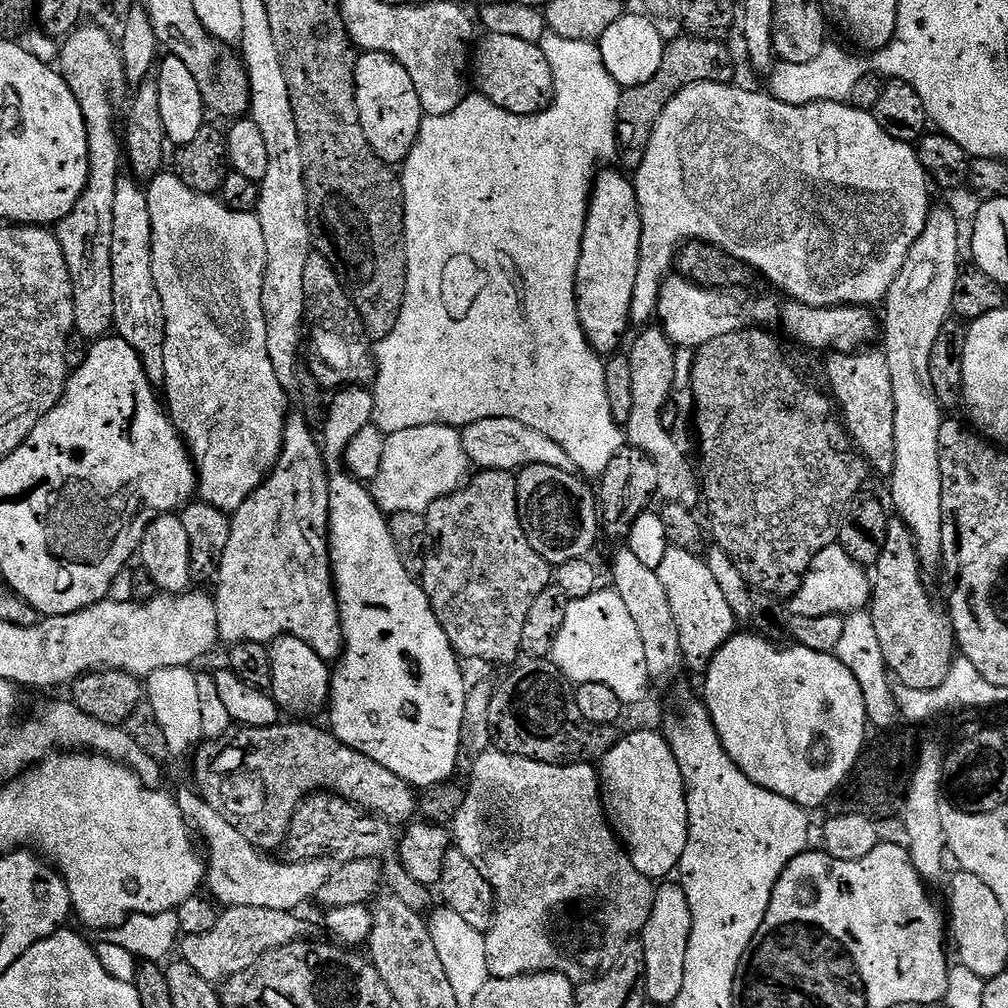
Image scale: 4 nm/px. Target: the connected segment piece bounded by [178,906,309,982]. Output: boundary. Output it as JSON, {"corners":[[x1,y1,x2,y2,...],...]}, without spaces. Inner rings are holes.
{"corners":[[262,906,225,907,220,912,218,922,214,922,214,930,206,930,206,934,184,936,179,941,178,952,185,962,198,970,198,974,202,974,202,978,223,982,254,966,262,954,305,939,309,935,308,924,298,917,296,912,266,910]]}

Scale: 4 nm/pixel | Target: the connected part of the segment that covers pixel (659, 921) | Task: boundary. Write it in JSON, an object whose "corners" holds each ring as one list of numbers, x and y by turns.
{"corners":[[676,882,661,883,657,887,656,901,642,933,644,981,651,1003,667,1006,674,1002,674,998,678,998,678,994,682,994,682,978,686,978,686,950,691,929,690,902,683,888]]}

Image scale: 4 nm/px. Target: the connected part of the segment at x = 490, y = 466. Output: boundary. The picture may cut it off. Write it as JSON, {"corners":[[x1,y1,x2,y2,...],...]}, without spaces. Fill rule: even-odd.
{"corners":[[482,418,482,422,465,426,460,437,469,461,480,470,506,470,516,474,521,468,531,464,545,464,558,470,576,472,574,462,570,462,570,454,566,454,566,450,562,450,558,442,546,438,546,434,533,430,531,426,514,422,514,418]]}

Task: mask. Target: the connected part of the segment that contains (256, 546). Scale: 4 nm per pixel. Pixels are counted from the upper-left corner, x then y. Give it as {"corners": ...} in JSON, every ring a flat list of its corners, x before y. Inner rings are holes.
{"corners":[[296,414,289,415,284,427,284,441,278,462,272,467,268,477,256,487,254,494,250,494,250,498,246,498,246,502,242,502,242,506,238,506,238,510,231,513,231,518,230,542,226,546,226,554,222,554,220,568,214,577,214,585,216,584,214,599,218,610,220,640,223,643,226,642,225,645,228,646,242,642,258,642,267,645,280,636,293,636,294,638,302,638,302,642,306,642,306,646,310,646,310,650,314,650,314,654,318,654,323,660,339,661,344,651,344,635,340,621,340,607,336,601,336,585,332,583,332,559,328,553,328,519,330,518,328,468,324,465,324,453,317,433,316,436,312,433,311,426,302,417,296,416]]}

